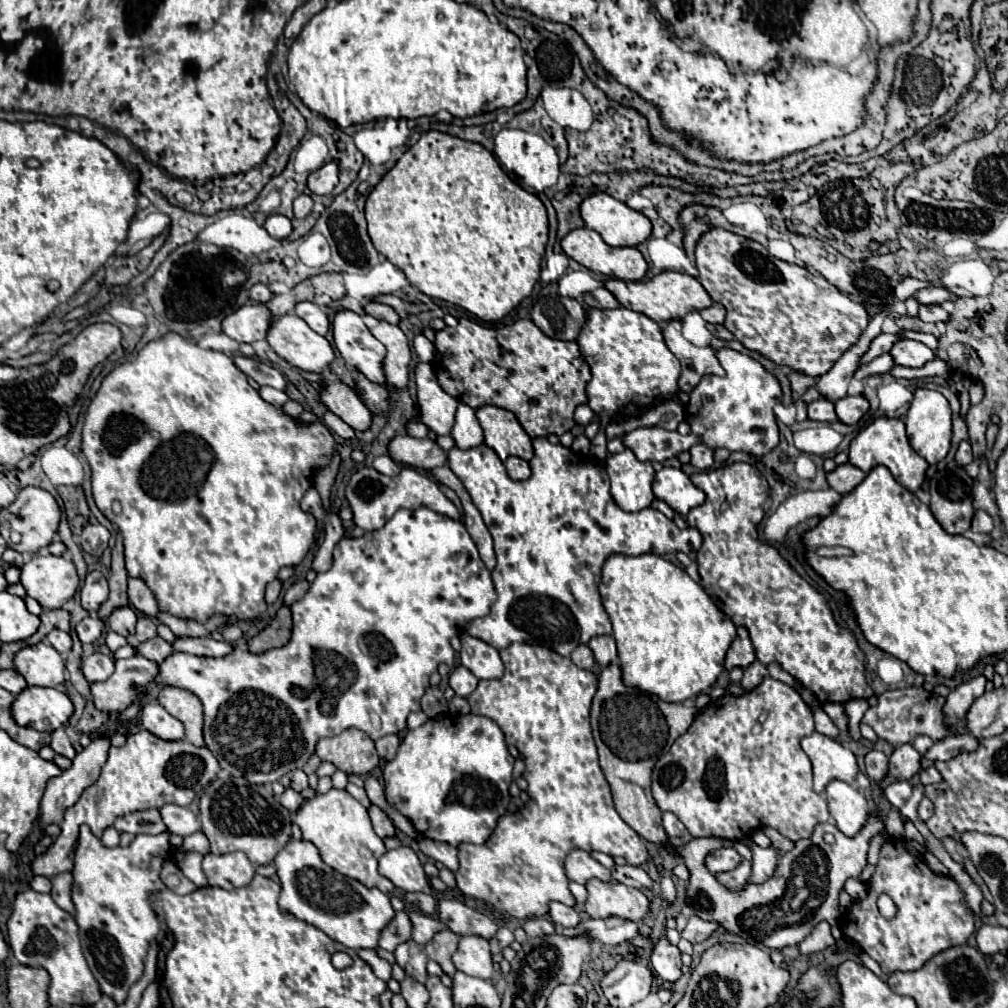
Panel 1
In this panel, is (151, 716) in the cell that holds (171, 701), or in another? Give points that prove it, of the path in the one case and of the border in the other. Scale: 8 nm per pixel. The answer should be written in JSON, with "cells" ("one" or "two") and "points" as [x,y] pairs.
{"cells":"two","points":[[157,700],[170,715],[182,721],[185,725],[186,738]]}

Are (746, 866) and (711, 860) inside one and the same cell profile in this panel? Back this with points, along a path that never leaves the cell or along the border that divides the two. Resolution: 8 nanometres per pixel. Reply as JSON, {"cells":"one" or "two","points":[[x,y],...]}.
{"cells":"two","points":[[716,874],[725,873],[726,871],[732,871],[732,869],[738,867],[738,865],[743,861],[743,859]]}

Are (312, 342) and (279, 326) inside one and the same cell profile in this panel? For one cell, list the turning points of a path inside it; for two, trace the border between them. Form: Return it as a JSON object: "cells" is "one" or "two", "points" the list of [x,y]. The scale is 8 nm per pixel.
{"cells":"one","points":[[311,342]]}

